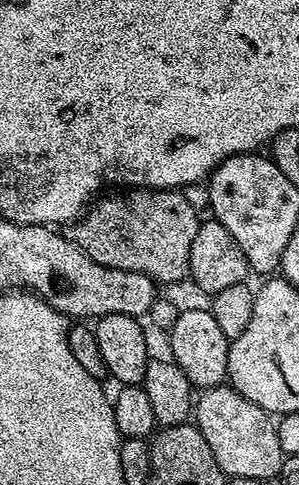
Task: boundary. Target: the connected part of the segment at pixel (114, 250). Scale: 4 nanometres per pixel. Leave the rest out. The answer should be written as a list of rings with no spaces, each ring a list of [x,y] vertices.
[[[135,188],[122,192],[125,193],[121,200],[113,196],[102,204],[94,203],[72,225],[72,241],[88,258],[105,267],[141,272],[159,278],[161,284],[177,284],[186,279],[191,246],[203,222],[202,217],[197,217],[200,216],[199,209],[191,206],[181,190]]]

